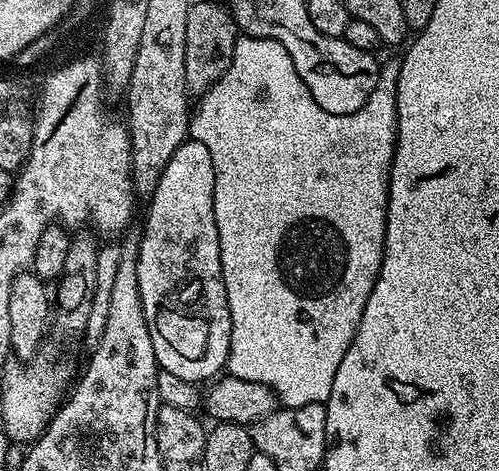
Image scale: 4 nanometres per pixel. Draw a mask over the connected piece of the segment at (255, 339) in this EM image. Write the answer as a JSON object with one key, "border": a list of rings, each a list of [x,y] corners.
{"border":[[[249,36],[239,37],[234,55],[232,56],[232,64],[228,64],[228,72],[224,72],[224,76],[220,76],[220,80],[216,80],[216,84],[212,84],[212,88],[197,99],[196,109],[193,111],[190,119],[189,137],[195,142],[202,142],[204,148],[208,148],[208,152],[212,152],[212,168],[216,172],[216,188],[214,189],[214,215],[216,216],[216,232],[220,240],[220,264],[222,265],[222,279],[224,280],[224,288],[228,296],[228,308],[232,316],[232,336],[230,337],[230,361],[228,370],[233,377],[240,380],[252,380],[256,384],[260,384],[267,391],[270,390],[279,398],[281,405],[286,408],[303,406],[304,404],[326,403],[330,399],[332,392],[332,380],[336,380],[336,368],[340,368],[340,360],[344,360],[344,352],[348,352],[348,348],[352,344],[352,340],[356,336],[356,328],[360,324],[360,316],[364,316],[364,304],[368,304],[368,296],[372,292],[372,288],[378,279],[380,272],[380,264],[382,263],[382,249],[384,248],[384,236],[386,235],[386,209],[388,208],[388,184],[390,183],[390,165],[394,159],[394,145],[398,139],[398,117],[396,116],[396,92],[398,91],[398,83],[396,74],[393,69],[381,71],[380,77],[377,79],[375,90],[369,91],[365,102],[361,103],[353,112],[342,112],[346,114],[329,114],[329,109],[320,107],[316,104],[316,100],[308,92],[308,88],[304,84],[304,80],[300,80],[300,76],[296,72],[296,64],[292,64],[292,56],[288,56],[288,52],[280,44],[276,44],[276,40],[264,40],[263,38],[252,38]]]}

